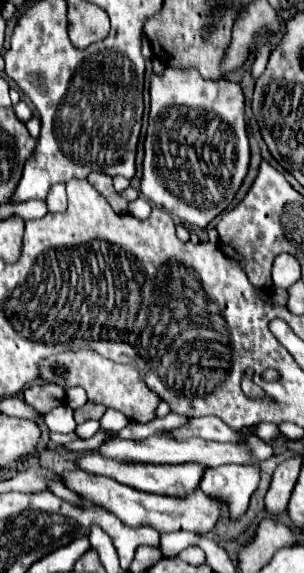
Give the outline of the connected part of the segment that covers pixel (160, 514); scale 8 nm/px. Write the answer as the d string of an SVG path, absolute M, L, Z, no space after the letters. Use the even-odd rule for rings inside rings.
M66 470L62 474L62 482L70 492L78 494L80 498L88 500L94 506L100 506L100 508L112 512L116 518L120 518L130 528L150 526L150 528L158 530L160 534L178 532L178 530L208 534L214 528L214 524L218 522L218 518L220 518L222 502L212 498L212 496L206 496L200 488L196 488L192 494L188 494L184 498L160 496L160 494L140 492L140 490L134 490L130 486L122 486L120 482L108 480L108 478L102 478L102 476L88 476L82 470Z

